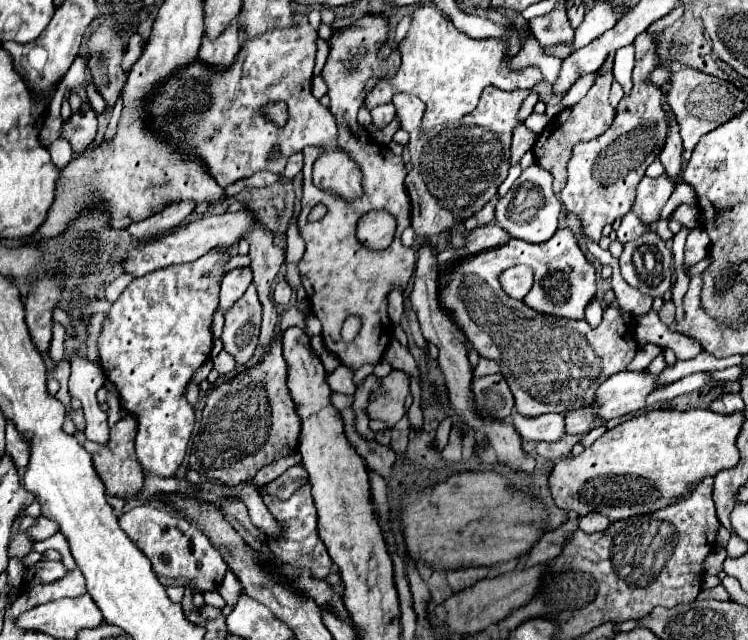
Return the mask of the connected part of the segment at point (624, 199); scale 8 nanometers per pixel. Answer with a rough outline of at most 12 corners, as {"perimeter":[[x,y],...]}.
{"perimeter":[[652,37],[634,41],[632,93],[574,147],[564,207],[584,237],[632,209],[668,133]]}

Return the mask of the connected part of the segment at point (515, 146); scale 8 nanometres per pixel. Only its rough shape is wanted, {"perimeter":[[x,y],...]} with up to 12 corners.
{"perimeter":[[520,125],[512,137],[512,165],[532,149],[538,135]]}

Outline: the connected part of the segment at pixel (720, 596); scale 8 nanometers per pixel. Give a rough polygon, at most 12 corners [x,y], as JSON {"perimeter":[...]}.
{"perimeter":[[723,585],[702,590],[699,599],[712,598],[729,601],[730,597]]}

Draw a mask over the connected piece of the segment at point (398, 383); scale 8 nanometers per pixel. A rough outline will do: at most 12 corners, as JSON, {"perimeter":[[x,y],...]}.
{"perimeter":[[392,371],[382,379],[384,397],[368,405],[370,419],[394,427],[406,413],[410,375]]}

